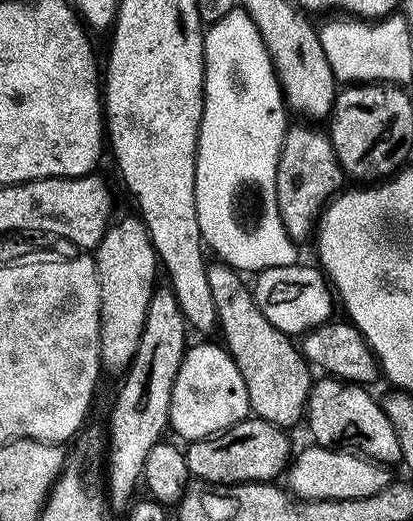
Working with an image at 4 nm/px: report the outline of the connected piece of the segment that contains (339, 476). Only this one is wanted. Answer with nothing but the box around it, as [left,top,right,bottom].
[287,446,391,500]

